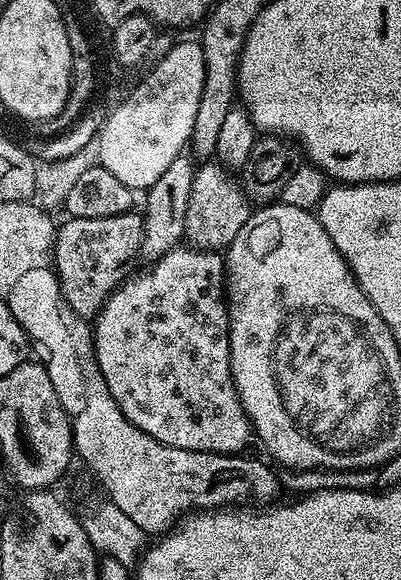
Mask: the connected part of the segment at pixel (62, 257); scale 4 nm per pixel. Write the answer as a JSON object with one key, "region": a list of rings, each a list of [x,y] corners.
{"region":[[[131,210],[112,218],[66,218],[63,221],[54,233],[52,267],[58,273],[68,306],[72,306],[80,317],[97,317],[102,303],[127,279],[134,256],[136,260],[142,251],[144,226],[141,215]]]}

